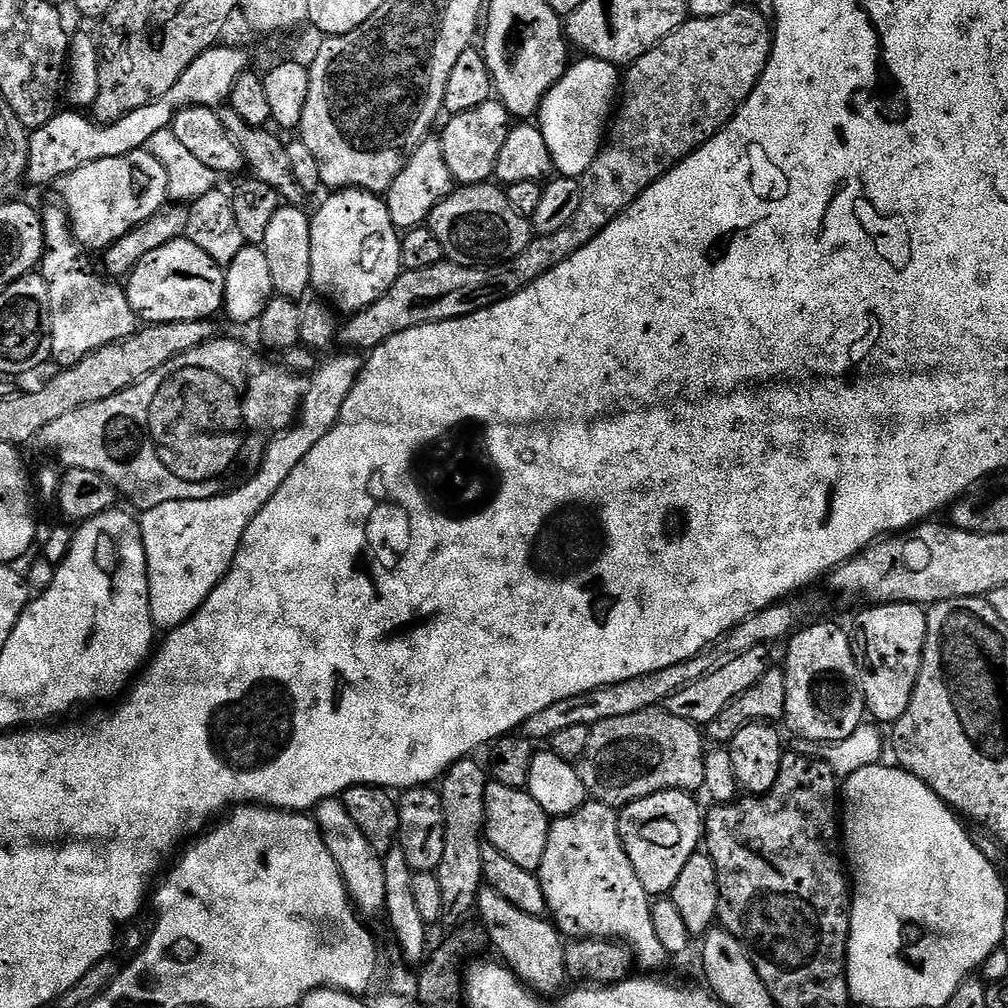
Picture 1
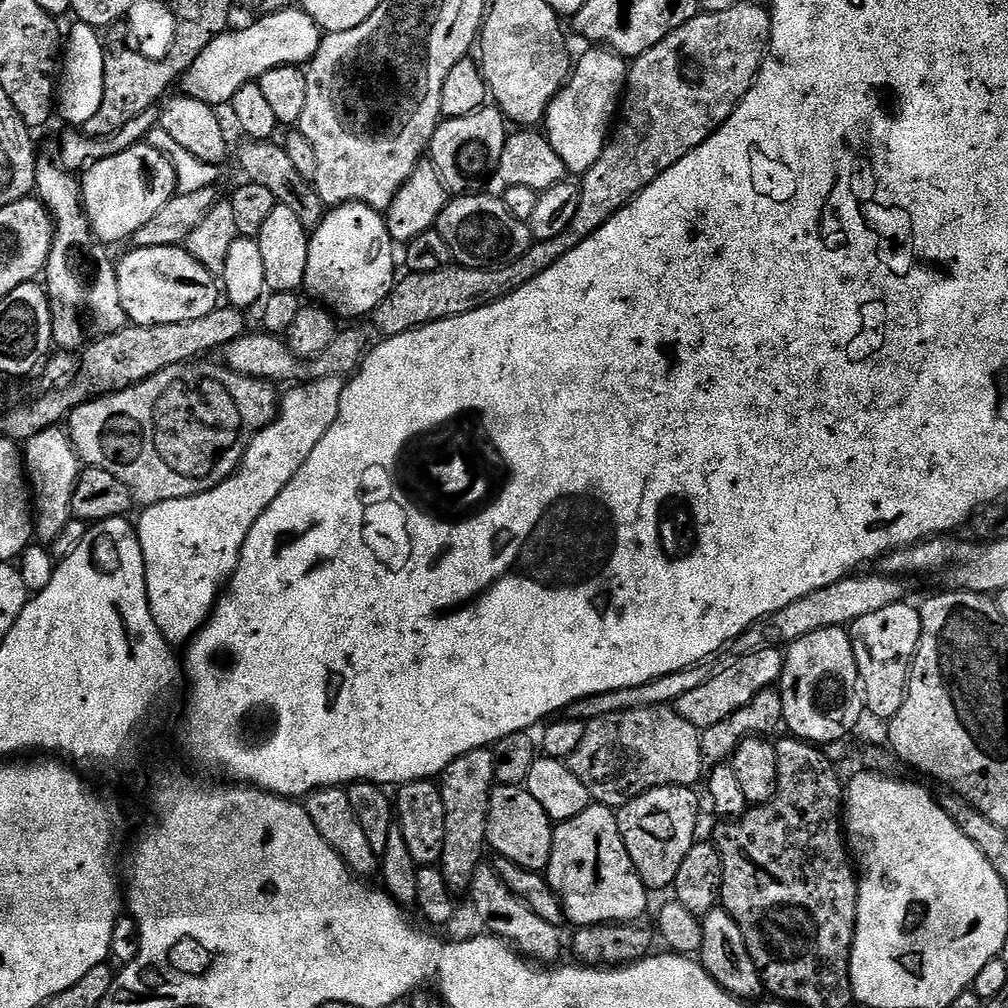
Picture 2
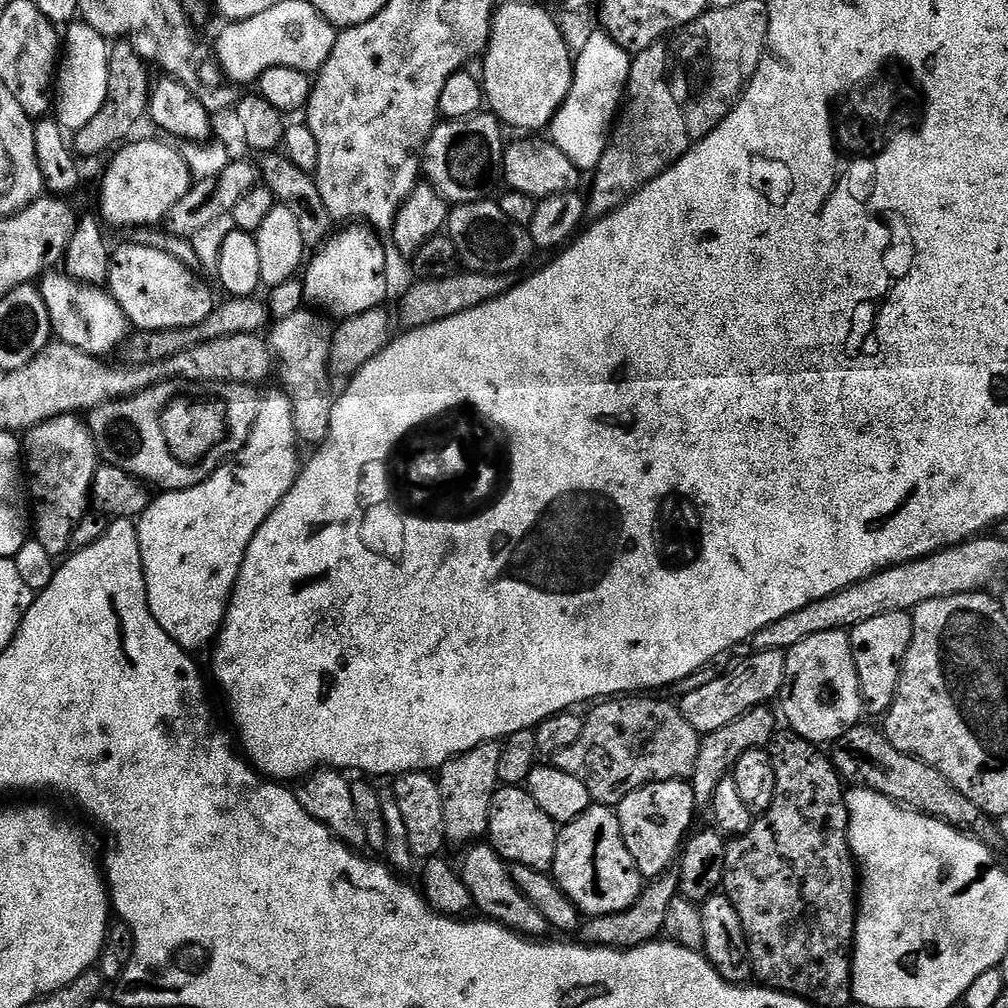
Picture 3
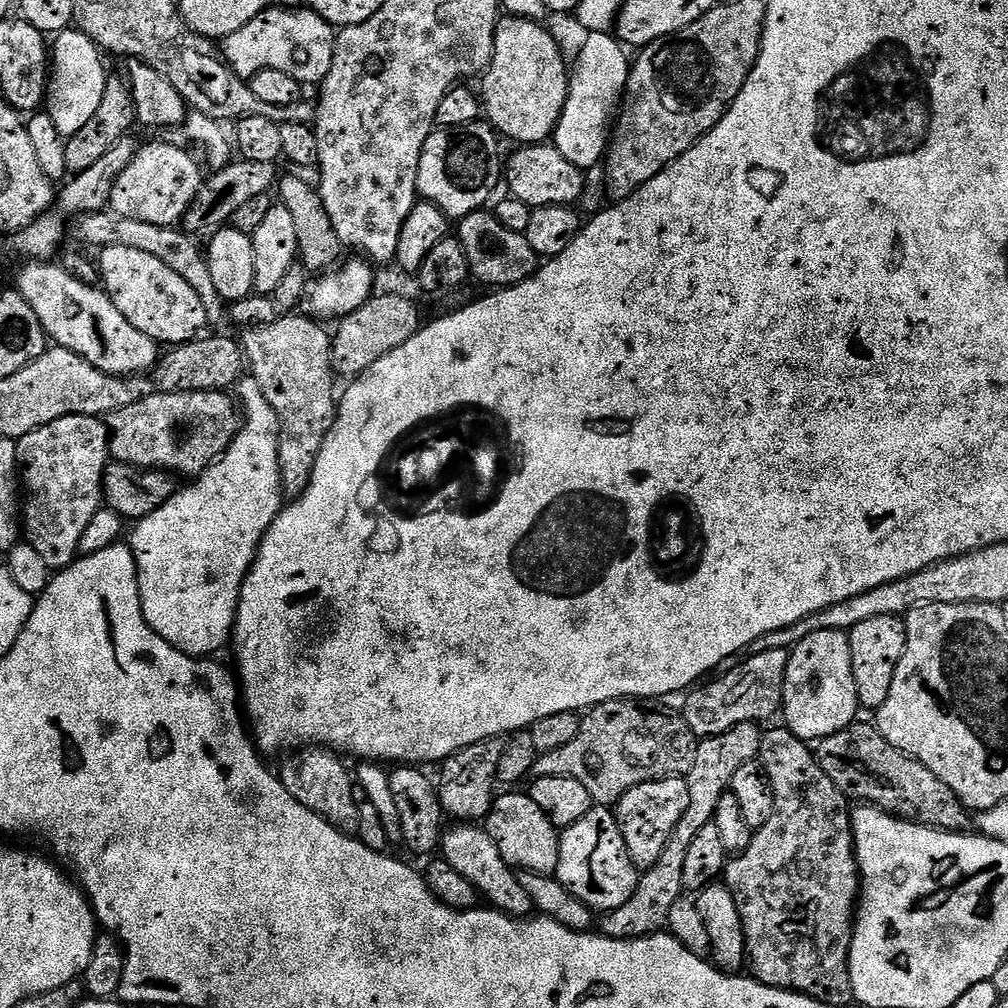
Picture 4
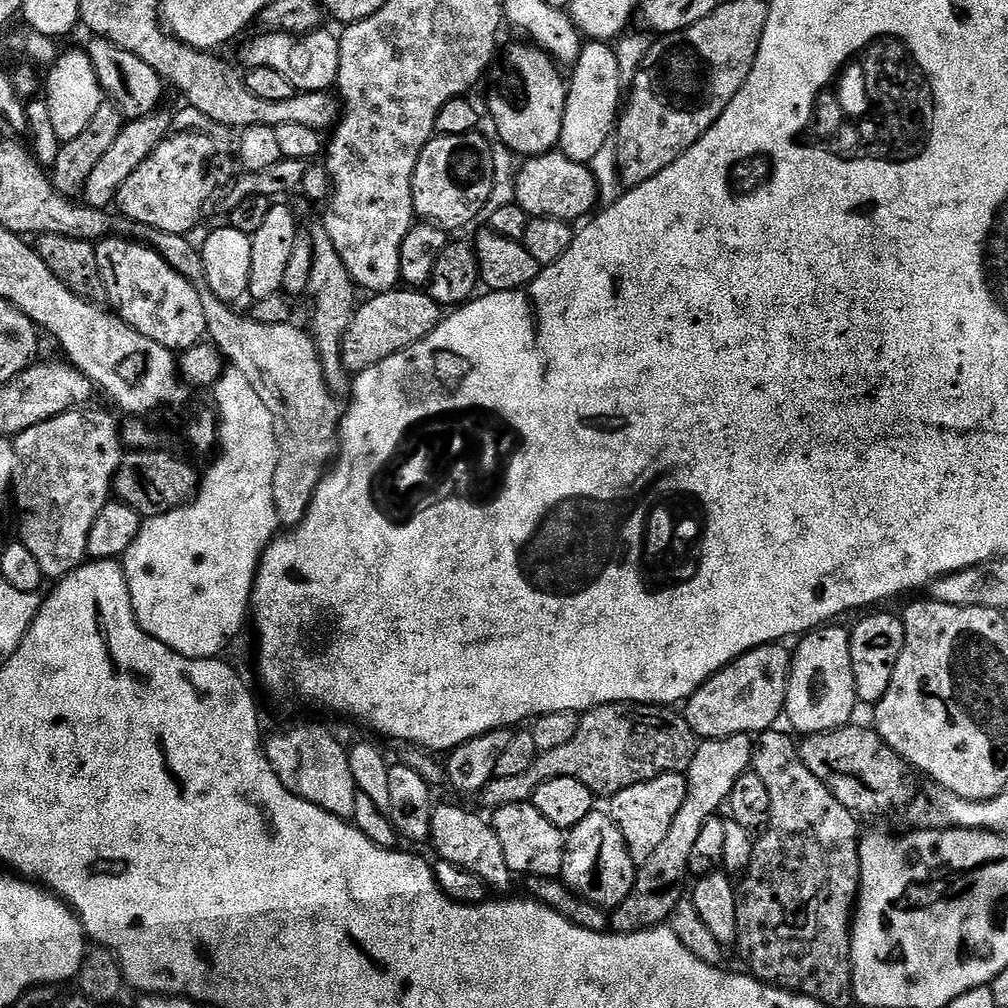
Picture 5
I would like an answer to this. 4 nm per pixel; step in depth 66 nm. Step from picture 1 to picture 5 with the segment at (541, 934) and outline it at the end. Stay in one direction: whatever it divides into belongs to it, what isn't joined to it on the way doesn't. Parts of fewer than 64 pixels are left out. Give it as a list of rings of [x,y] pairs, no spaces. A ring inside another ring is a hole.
[[[437,803],[432,809],[430,830],[430,845],[439,859],[454,862],[454,866],[462,866],[462,870],[470,870],[470,874],[478,874],[478,878],[486,881],[493,893],[507,893],[504,891],[514,881],[514,874],[510,866],[506,866],[506,854],[502,854],[502,842],[498,842],[498,834],[485,817],[483,820],[478,813],[459,808],[456,804]]]

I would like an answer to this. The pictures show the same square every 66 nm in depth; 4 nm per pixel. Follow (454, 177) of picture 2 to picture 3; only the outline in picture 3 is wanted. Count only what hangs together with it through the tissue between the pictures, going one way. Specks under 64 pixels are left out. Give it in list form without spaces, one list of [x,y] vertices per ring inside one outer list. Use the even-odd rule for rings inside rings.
[[[491,114],[437,123],[422,153],[422,172],[427,183],[452,206],[485,199],[489,195],[488,187],[498,180],[504,162],[503,131],[500,121]]]

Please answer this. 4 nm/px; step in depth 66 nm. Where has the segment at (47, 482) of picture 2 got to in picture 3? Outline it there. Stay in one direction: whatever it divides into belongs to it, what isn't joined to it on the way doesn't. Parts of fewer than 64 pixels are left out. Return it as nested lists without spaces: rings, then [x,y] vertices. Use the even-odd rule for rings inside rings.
[[[79,415],[47,420],[37,428],[28,429],[23,437],[22,468],[30,497],[30,532],[42,550],[53,558],[63,557],[72,548],[74,526],[89,515],[97,467],[98,453],[92,431]]]

